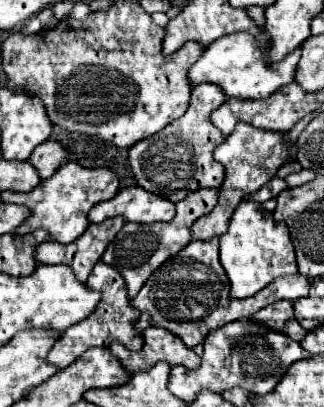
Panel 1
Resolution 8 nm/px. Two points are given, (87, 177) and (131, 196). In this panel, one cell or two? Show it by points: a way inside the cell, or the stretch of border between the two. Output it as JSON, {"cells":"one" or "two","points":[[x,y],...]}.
{"cells":"two","points":[[90,223],[88,221],[88,213],[91,211],[91,208],[99,202],[113,198],[120,187]]}

